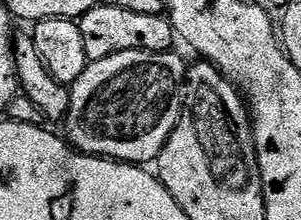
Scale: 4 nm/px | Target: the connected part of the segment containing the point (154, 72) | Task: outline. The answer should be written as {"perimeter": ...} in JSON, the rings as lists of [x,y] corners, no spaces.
{"perimeter":[[[175,50],[163,51],[162,53],[154,53],[153,51],[123,51],[122,53],[114,53],[105,59],[91,60],[88,67],[82,73],[82,77],[78,77],[78,81],[74,81],[70,84],[68,118],[63,120],[62,123],[62,127],[68,130],[68,132],[66,132],[68,142],[71,143],[76,150],[83,151],[85,155],[98,155],[102,159],[114,159],[122,163],[148,165],[151,159],[152,162],[159,160],[162,149],[170,137],[170,133],[174,133],[174,129],[180,120],[180,114],[184,111],[189,64],[187,62],[184,63],[183,57],[176,54],[177,52]]]}

